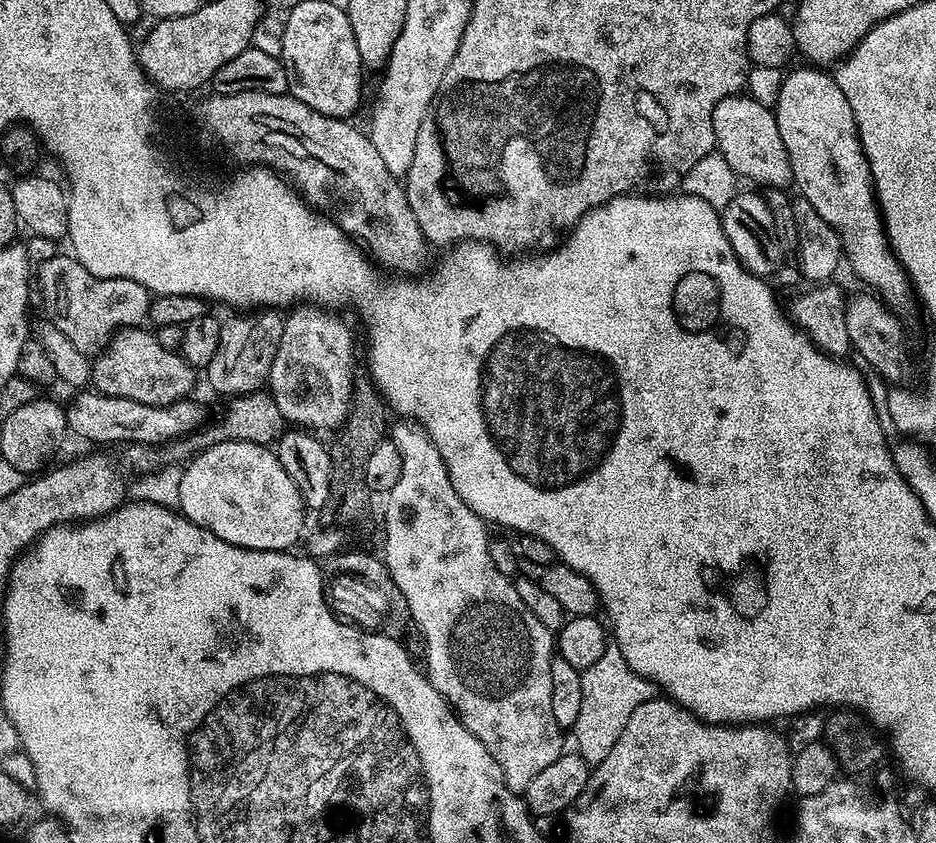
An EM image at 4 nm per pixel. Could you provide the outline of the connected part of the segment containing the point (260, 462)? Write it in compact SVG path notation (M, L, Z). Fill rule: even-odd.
M227 440L210 446L205 452L196 453L187 461L182 474L178 508L186 519L210 530L210 534L222 538L222 542L259 552L283 552L291 549L292 543L300 535L301 539L306 532L306 509L304 499L298 494L298 486L294 486L294 482L290 482L290 474L282 470L282 462L278 462L275 451L254 442Z

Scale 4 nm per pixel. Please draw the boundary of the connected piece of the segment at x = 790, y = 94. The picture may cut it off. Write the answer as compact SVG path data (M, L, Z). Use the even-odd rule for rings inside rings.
M803 66L785 75L781 82L781 92L778 94L774 107L778 134L782 134L782 146L786 146L790 166L792 167L792 184L799 195L840 236L844 243L846 264L852 267L852 272L861 280L861 285L867 286L873 293L879 294L885 301L900 300L909 295L908 278L900 265L900 261L888 244L888 236L884 233L884 222L880 219L880 210L876 202L876 193L872 191L872 175L866 154L862 150L860 135L854 122L854 114L850 110L850 102L846 102L846 94L838 86L835 75L820 66Z

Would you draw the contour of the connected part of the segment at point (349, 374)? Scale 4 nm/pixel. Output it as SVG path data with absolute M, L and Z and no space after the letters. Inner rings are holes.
M301 302L284 316L282 340L266 388L289 425L304 430L336 430L348 416L354 375L352 332L336 316L335 311L312 302Z

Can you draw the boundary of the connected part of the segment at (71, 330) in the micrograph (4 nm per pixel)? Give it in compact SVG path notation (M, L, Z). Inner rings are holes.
M58 254L38 267L40 296L44 299L47 319L78 350L89 354L99 353L108 347L113 336L122 328L134 328L145 323L150 312L150 294L146 286L130 278L102 278L90 274L75 255Z

